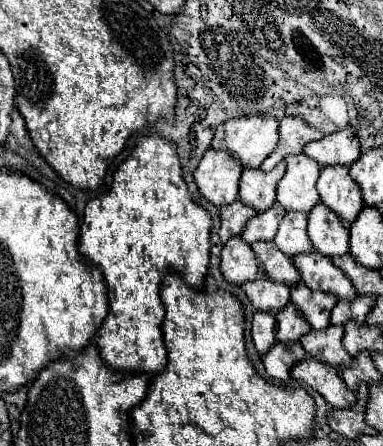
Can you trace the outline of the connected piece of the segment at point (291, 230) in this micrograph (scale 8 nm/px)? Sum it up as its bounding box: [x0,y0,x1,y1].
[274,213,312,257]

